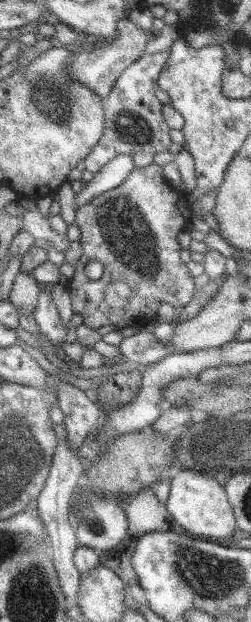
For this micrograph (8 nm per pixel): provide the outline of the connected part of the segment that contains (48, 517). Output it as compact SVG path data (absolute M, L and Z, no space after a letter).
M66 440L59 441L53 454L43 488L39 491L35 500L35 506L33 506L46 532L47 556L49 556L51 564L53 564L53 568L57 572L61 594L65 596L65 600L71 602L71 605L77 605L75 594L77 592L77 584L79 584L80 573L77 572L72 562L72 554L75 552L78 544L74 533L75 529L69 525L67 514L69 499L71 499L73 488L75 488L77 478L82 474L83 469L83 463L81 463L78 455L68 450Z

